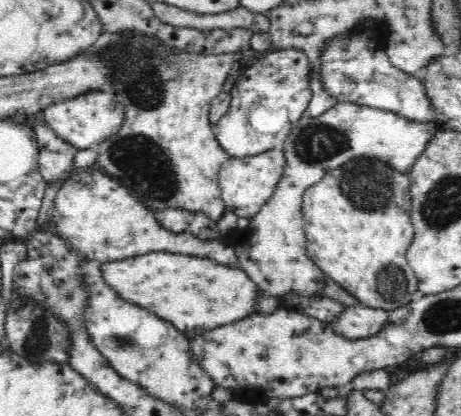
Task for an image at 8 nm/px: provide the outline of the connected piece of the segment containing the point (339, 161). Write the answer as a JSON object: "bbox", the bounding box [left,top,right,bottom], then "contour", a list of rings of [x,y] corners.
{"bbox":[235,102,438,299],"contour":[[[337,102],[317,117],[309,118],[307,115],[303,115],[284,141],[283,150],[286,165],[273,197],[250,220],[247,227],[247,239],[243,239],[243,243],[235,245],[235,254],[238,254],[237,259],[240,267],[243,267],[242,270],[247,273],[251,281],[257,283],[257,287],[262,293],[271,297],[280,299],[289,292],[309,296],[321,293],[321,296],[325,297],[322,295],[325,275],[307,254],[303,214],[301,213],[303,193],[315,183],[319,183],[327,171],[338,169],[345,163],[363,158],[385,161],[396,171],[409,174],[438,128],[431,122],[413,121],[390,111],[351,102]]]}

